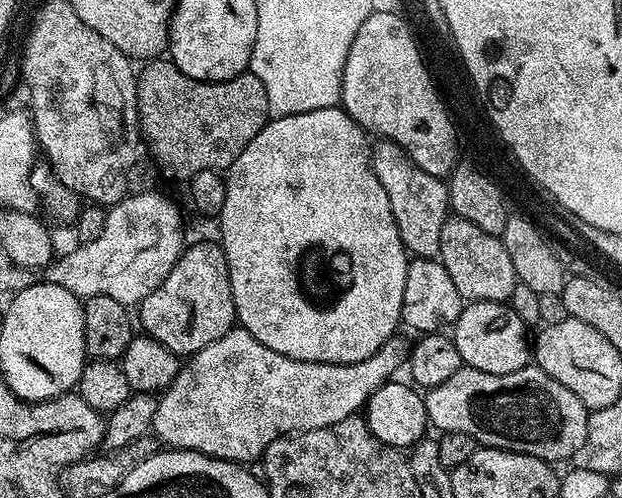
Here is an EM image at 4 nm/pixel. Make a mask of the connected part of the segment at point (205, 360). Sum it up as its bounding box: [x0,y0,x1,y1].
[151,326,409,462]

